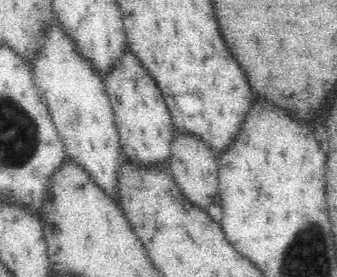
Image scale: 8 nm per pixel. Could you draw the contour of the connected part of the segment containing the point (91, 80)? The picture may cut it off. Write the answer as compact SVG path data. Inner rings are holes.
M53 22L41 37L43 49L30 64L33 82L45 98L53 125L63 140L68 159L79 164L88 176L114 201L119 202L119 169L122 145L103 77L78 56L74 43Z

